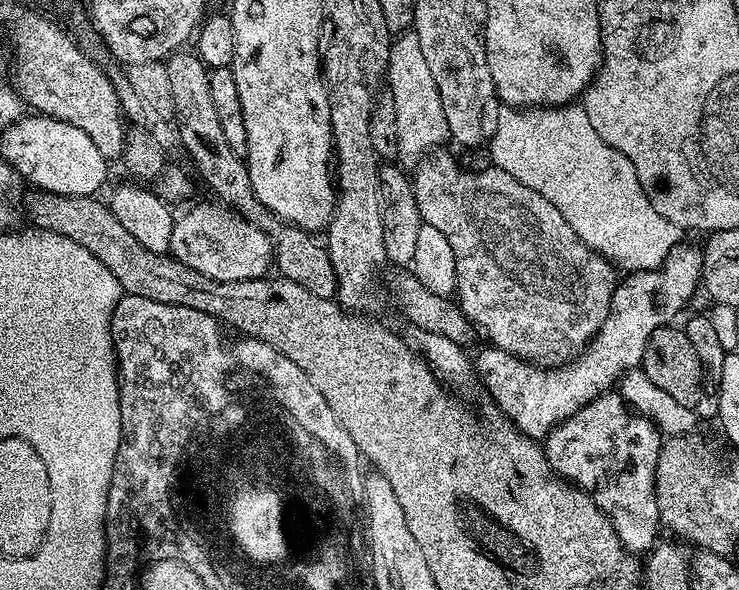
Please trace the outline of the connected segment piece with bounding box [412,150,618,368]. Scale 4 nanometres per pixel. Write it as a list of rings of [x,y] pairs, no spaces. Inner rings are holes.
[[[433,150],[418,161],[415,165],[416,176],[414,172],[412,189],[418,202],[421,221],[434,226],[450,242],[457,267],[455,295],[458,297],[460,309],[479,331],[481,328],[488,335],[487,343],[493,348],[501,348],[518,358],[527,360],[530,364],[539,364],[546,368],[559,366],[574,359],[594,338],[594,334],[600,329],[610,310],[612,295],[618,283],[617,269],[605,256],[600,256],[594,250],[590,250],[590,246],[586,246],[586,242],[582,242],[578,238],[578,234],[574,234],[570,222],[566,222],[557,201],[542,198],[542,194],[538,194],[538,190],[530,190],[530,186],[522,186],[522,182],[518,182],[518,178],[506,174],[501,168],[495,166],[487,166],[488,168],[482,169],[481,172],[463,172],[459,162],[450,153],[444,151]]]

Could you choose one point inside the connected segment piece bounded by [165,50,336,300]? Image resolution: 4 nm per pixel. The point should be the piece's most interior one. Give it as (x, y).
(298, 258)

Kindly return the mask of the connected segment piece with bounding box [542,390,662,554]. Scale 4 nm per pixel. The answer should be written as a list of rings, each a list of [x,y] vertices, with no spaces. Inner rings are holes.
[[[609,390],[590,401],[582,410],[566,418],[557,428],[553,428],[543,441],[544,453],[550,466],[565,480],[584,489],[592,501],[608,515],[622,546],[628,552],[647,554],[657,543],[656,535],[662,532],[656,497],[656,467],[662,443],[662,433],[651,420],[632,411],[624,402],[624,397]]]

